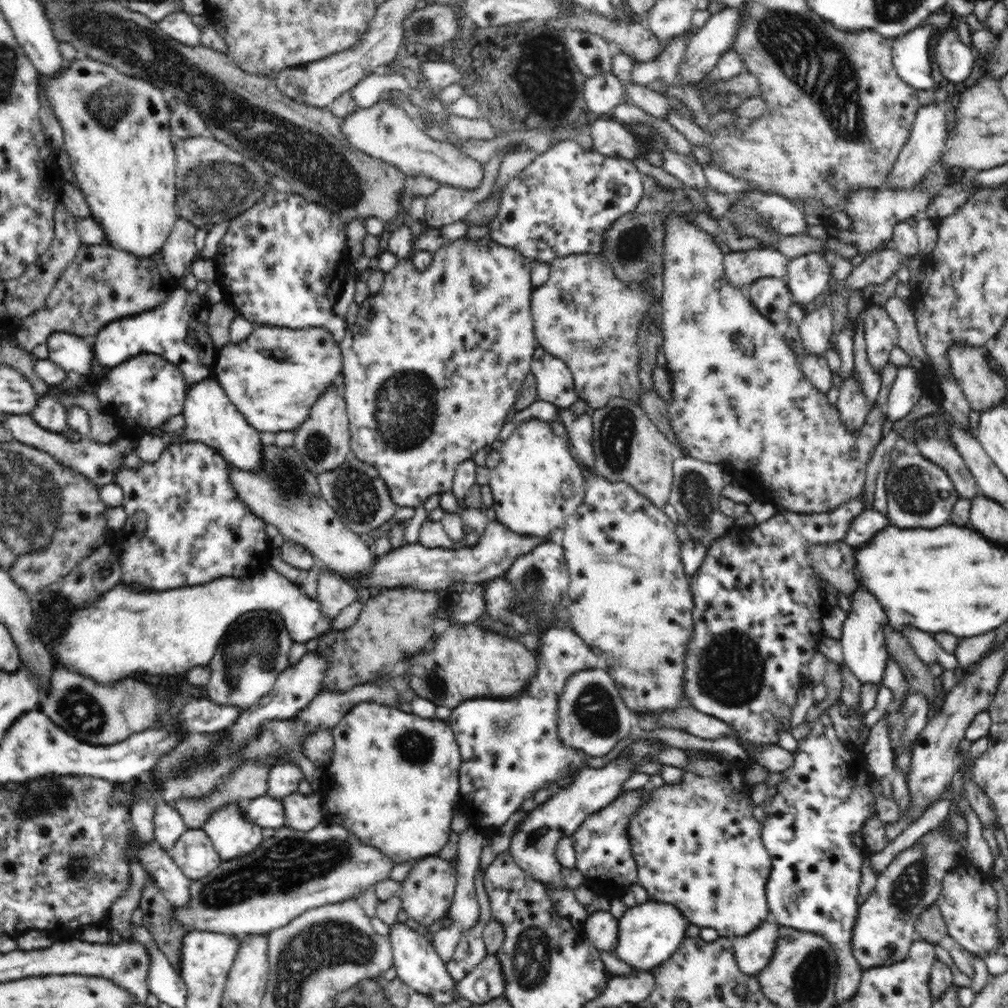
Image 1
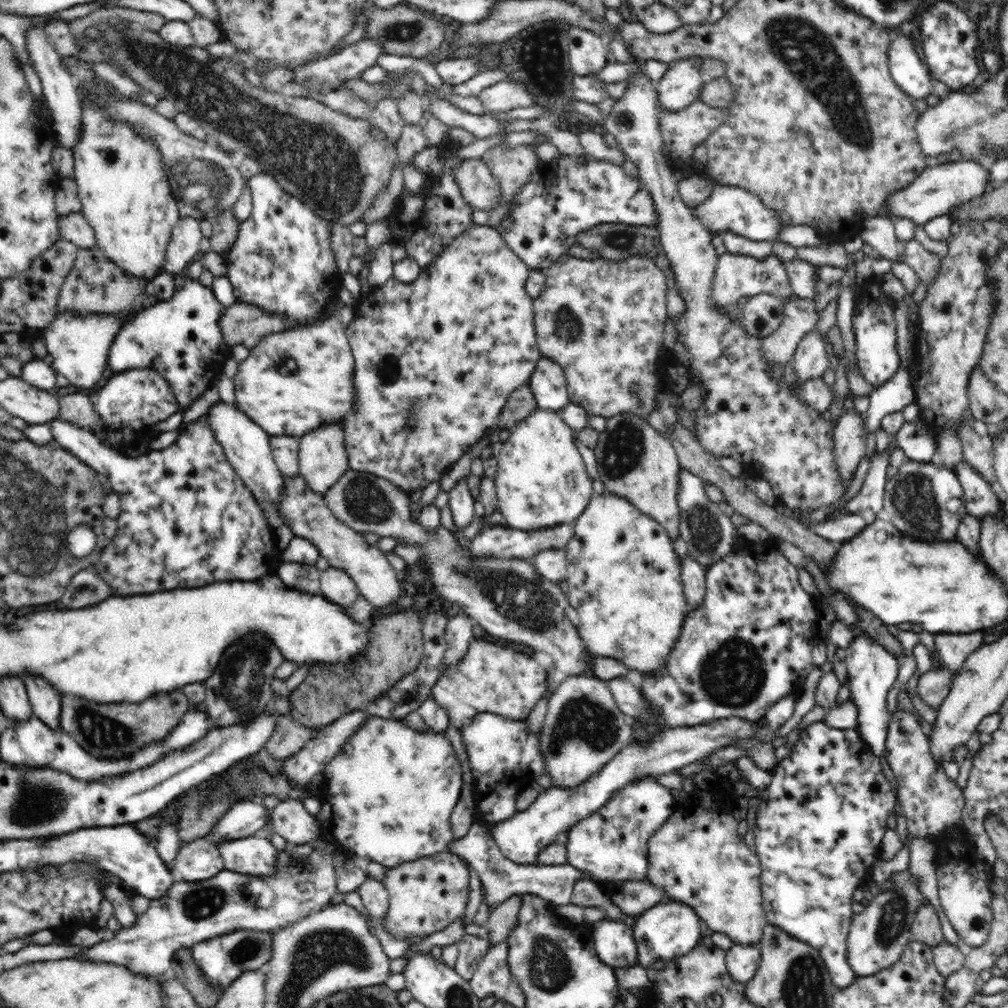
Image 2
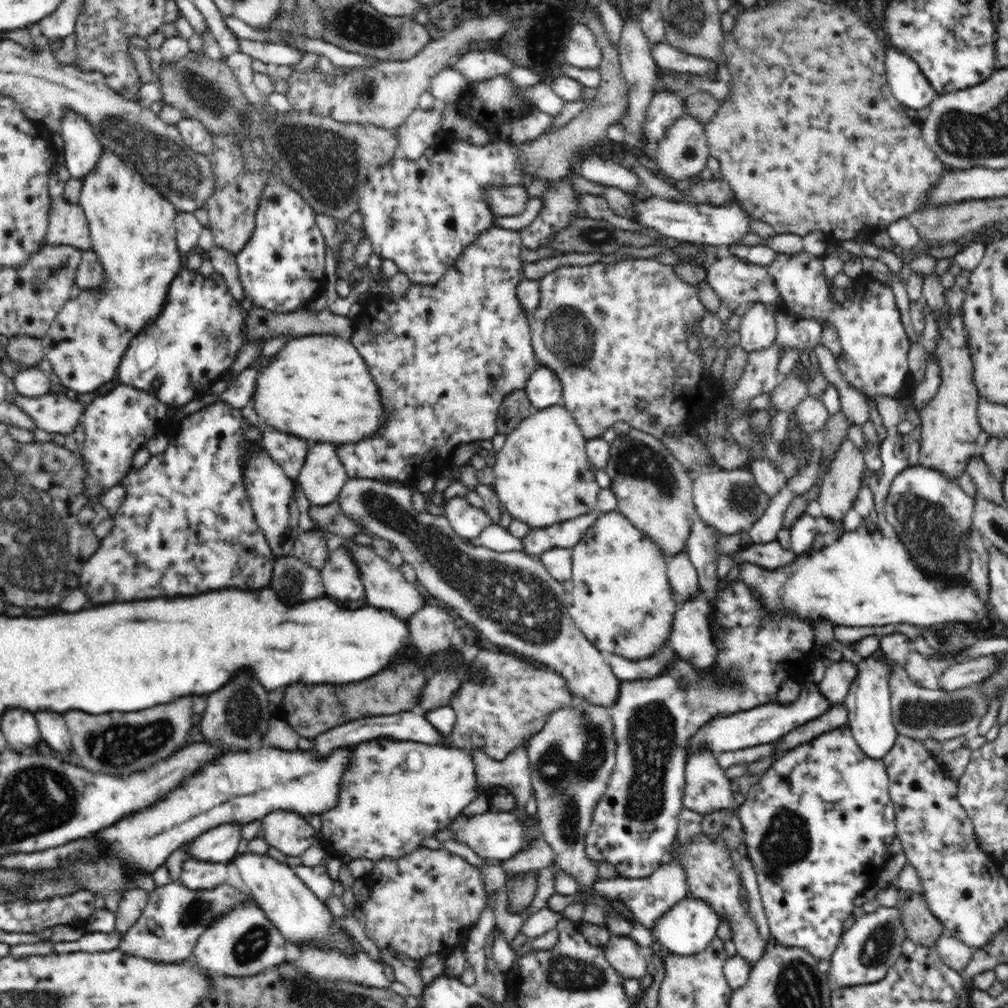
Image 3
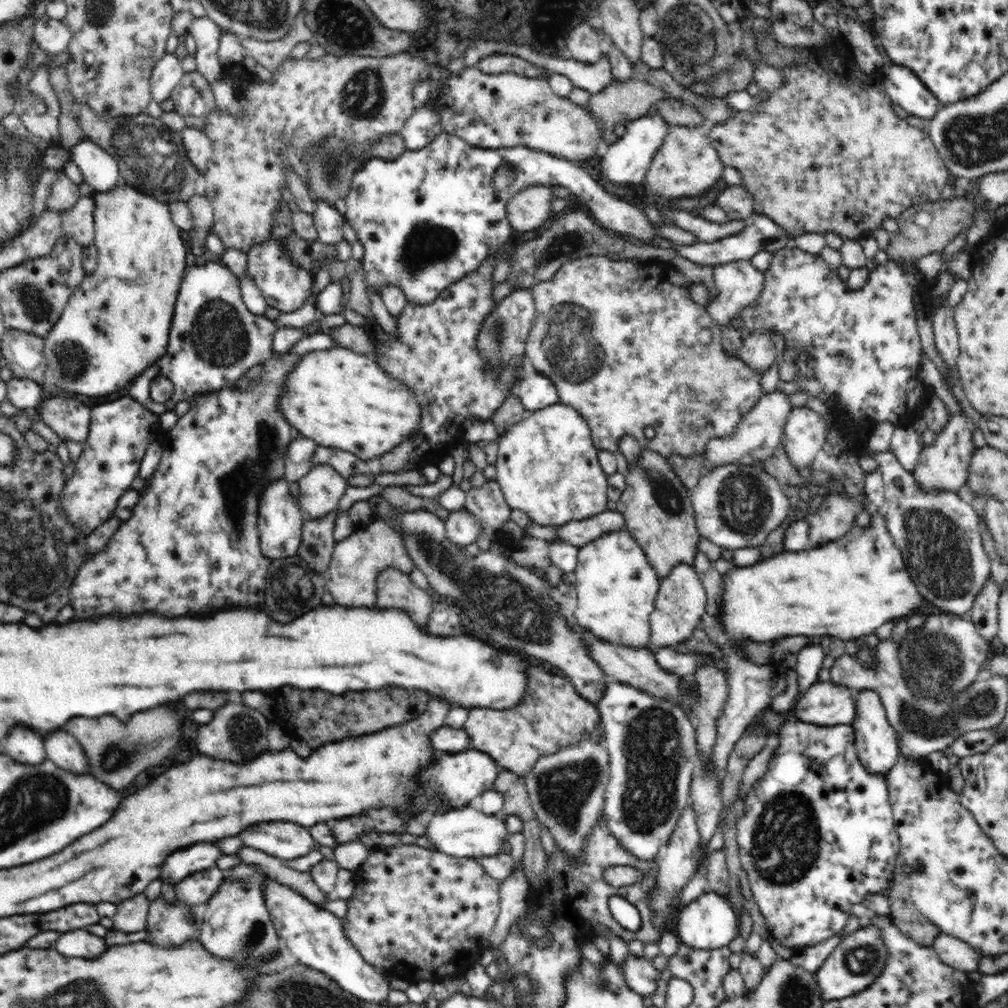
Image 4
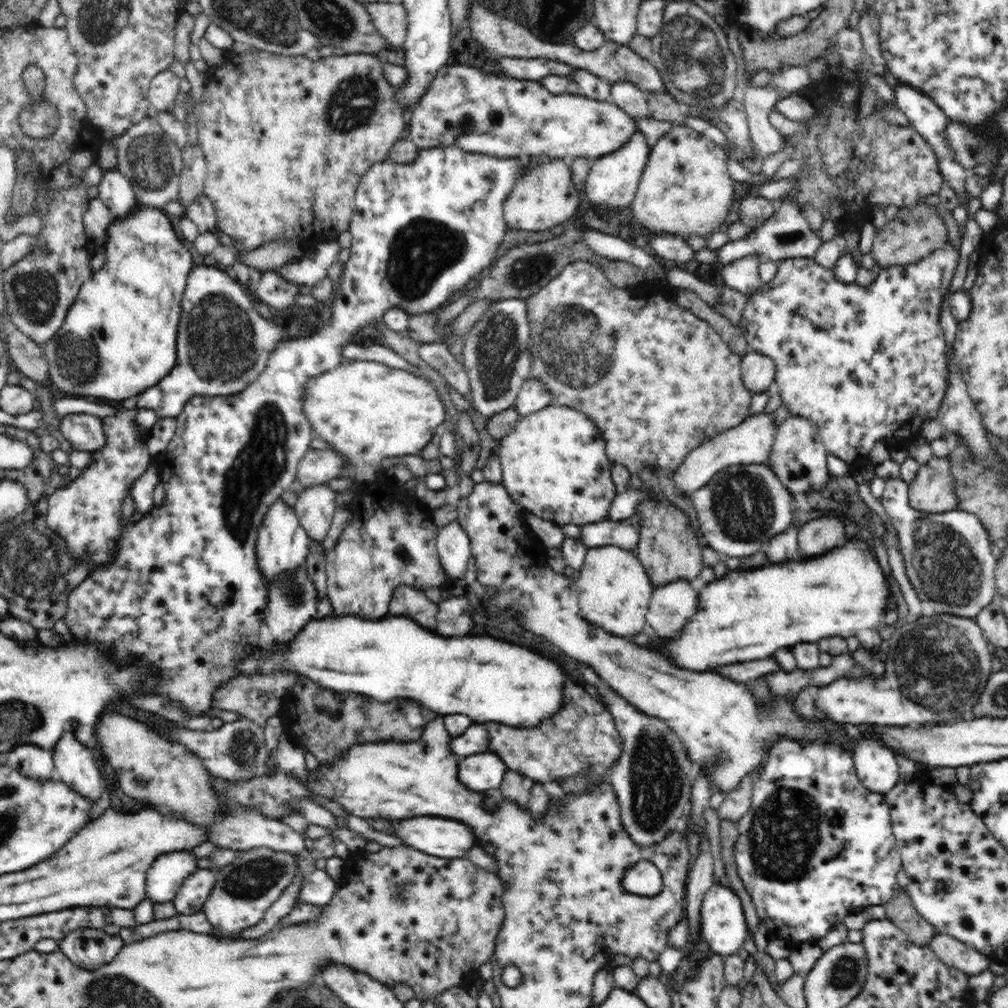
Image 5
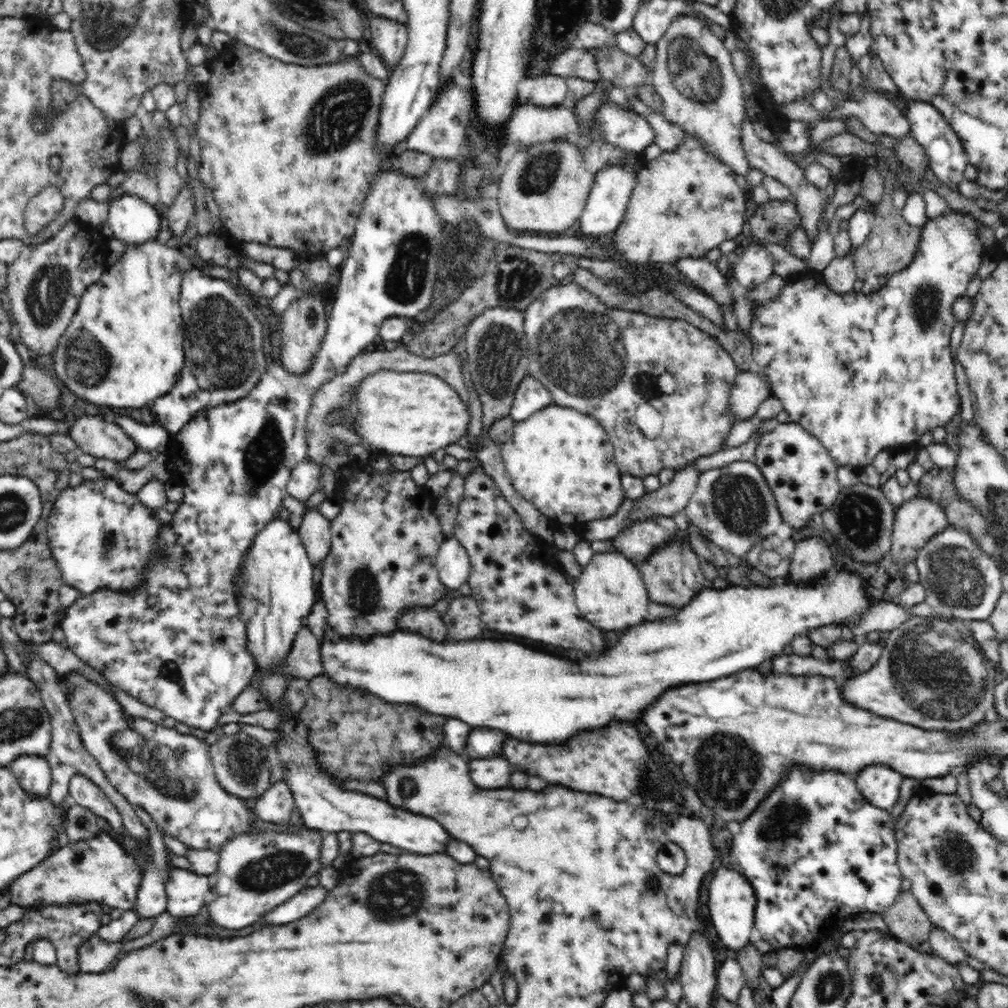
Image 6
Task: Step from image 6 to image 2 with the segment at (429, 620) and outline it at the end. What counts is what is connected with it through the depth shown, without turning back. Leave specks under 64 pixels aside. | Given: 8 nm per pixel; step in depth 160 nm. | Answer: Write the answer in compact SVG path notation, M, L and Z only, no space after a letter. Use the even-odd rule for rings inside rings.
M302 476L296 479L284 478L285 490L280 494L276 505L278 505L280 517L284 517L284 521L290 525L294 536L306 538L314 543L320 551L320 556L329 562L330 567L342 569L352 577L359 593L370 602L375 610L401 605L399 600L404 594L400 586L401 576L386 559L386 553L370 545L361 533L336 517L328 508L324 496L314 493Z

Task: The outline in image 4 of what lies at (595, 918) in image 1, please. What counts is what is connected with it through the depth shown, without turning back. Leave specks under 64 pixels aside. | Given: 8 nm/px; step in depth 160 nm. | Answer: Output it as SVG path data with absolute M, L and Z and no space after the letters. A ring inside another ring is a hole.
M629 954L629 958L624 962L622 974L628 986L641 997L651 997L655 994L660 972L654 968L651 960Z

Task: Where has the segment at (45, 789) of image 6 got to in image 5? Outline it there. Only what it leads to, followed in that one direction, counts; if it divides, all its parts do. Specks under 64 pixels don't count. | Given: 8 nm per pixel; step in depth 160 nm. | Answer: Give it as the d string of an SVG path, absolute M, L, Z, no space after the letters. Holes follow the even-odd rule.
M22 744L6 753L6 762L20 774L36 780L48 780L54 763L52 750L44 750L35 744Z

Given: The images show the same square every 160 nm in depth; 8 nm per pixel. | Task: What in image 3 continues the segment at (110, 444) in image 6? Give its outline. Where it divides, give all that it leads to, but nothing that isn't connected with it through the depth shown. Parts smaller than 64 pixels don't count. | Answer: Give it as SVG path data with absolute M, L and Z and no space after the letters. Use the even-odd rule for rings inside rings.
M18 392L14 404L34 420L37 428L64 435L74 432L86 410L80 402L74 402L65 395L58 396L58 393L30 398Z

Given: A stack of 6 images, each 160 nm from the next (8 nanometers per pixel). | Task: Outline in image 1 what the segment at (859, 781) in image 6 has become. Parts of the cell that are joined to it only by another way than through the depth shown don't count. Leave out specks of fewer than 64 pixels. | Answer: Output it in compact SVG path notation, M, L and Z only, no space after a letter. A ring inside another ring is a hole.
M859 584L858 590L850 596L850 602L851 610L845 619L841 636L845 665L863 685L880 684L881 686L889 658L883 631L884 626L889 624L888 617L877 598Z

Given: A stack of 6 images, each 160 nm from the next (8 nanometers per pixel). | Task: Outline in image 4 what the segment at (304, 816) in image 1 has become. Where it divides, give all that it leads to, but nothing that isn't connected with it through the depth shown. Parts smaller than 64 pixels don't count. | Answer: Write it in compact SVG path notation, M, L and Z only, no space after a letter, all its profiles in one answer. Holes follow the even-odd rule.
M258 822L239 833L242 846L260 850L283 862L309 854L318 846L308 828L292 822Z

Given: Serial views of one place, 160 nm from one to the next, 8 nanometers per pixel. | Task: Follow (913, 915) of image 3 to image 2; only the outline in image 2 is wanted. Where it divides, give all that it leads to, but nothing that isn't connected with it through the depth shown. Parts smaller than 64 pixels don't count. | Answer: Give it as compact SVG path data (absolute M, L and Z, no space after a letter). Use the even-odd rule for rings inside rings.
M926 902L919 906L911 924L911 933L915 941L922 942L930 947L945 941L942 925L933 905Z

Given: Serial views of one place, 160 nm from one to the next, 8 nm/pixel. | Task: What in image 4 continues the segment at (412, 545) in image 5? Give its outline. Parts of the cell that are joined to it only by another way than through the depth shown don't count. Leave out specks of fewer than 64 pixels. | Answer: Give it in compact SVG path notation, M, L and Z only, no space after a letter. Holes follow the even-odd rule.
M374 514L368 526L357 527L347 538L334 545L331 561L322 575L325 587L335 600L334 604L352 608L375 608L378 574L386 568L395 568L408 575L414 567L402 533L396 531L392 521L386 521Z

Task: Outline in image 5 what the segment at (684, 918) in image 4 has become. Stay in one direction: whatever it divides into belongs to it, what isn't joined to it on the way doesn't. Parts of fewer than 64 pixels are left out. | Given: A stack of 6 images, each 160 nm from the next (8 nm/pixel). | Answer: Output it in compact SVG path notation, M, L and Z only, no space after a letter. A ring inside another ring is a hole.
M713 882L710 890L706 892L702 908L700 908L700 936L714 953L718 955L734 955L740 950L746 938L747 922L743 911L741 899L731 888L727 888L718 882Z

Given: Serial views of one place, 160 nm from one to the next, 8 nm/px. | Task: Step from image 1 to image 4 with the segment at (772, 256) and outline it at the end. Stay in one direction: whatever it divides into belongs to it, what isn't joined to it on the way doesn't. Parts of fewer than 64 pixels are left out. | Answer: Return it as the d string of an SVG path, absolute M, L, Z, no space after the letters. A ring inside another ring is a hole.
M734 260L713 267L717 297L705 309L718 326L728 326L742 308L762 292L764 275L749 260Z

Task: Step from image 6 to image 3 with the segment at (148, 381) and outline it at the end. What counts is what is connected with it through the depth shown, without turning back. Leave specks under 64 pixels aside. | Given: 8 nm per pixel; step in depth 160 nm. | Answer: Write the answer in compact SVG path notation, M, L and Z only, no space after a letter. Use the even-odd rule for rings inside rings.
M103 150L96 168L82 179L79 203L88 221L91 249L99 256L105 272L104 282L99 289L75 291L40 339L52 372L64 387L80 394L94 392L116 376L129 344L160 316L172 280L183 268L180 249L176 244L175 218L178 210L136 172L134 165L117 154Z

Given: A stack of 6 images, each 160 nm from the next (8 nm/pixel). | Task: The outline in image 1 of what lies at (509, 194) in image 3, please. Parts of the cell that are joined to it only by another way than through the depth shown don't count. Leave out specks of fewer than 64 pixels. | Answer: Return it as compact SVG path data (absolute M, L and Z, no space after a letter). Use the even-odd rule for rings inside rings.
M394 93L385 101L378 101L370 108L356 108L350 116L342 118L340 131L353 148L374 158L396 166L408 178L418 174L434 178L441 185L453 186L462 190L476 190L486 178L486 168L448 142L439 142L426 135L419 122L410 119L404 109L388 102L398 96Z

